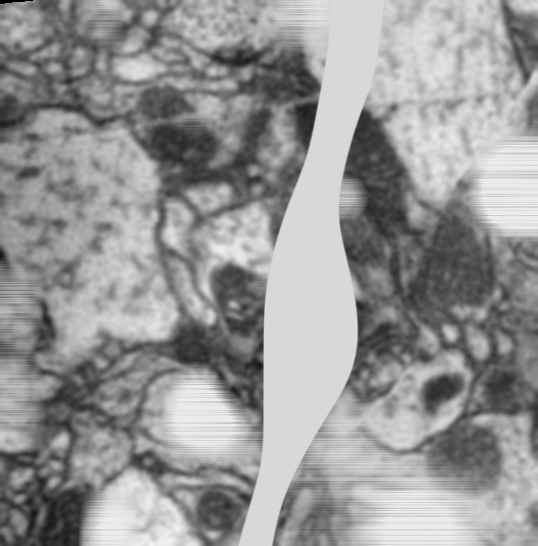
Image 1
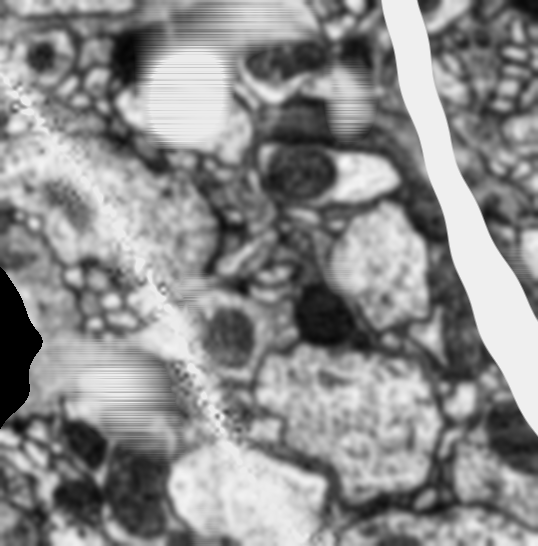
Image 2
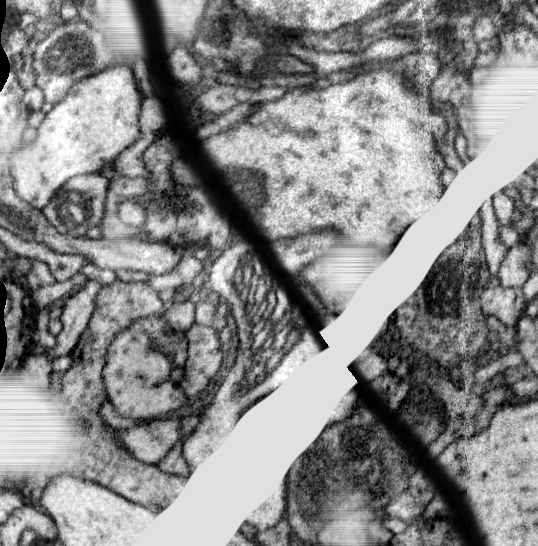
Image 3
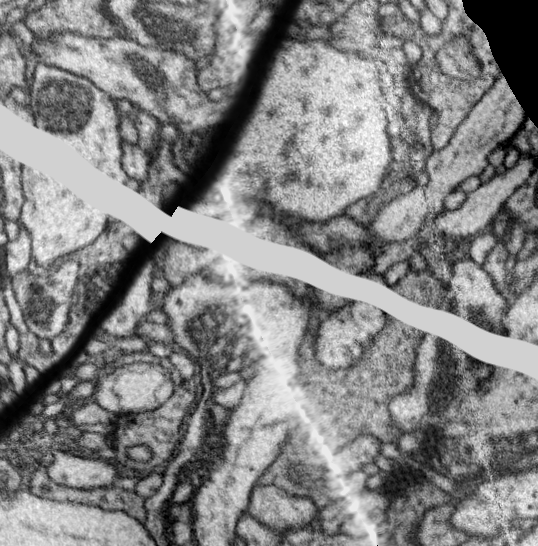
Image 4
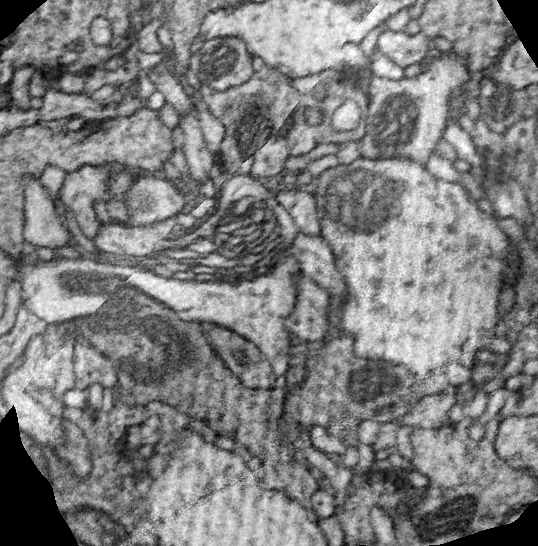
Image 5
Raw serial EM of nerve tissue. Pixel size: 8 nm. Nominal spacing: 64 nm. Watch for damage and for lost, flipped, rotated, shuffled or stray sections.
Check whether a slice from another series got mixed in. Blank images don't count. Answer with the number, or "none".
2

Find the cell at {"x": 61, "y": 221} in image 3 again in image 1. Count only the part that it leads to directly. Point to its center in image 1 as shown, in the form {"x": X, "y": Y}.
{"x": 217, "y": 511}

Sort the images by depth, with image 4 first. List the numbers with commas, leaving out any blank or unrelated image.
4, 5, 3, 1

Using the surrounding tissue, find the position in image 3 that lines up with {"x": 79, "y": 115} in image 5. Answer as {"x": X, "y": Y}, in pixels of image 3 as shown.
{"x": 64, "y": 358}

